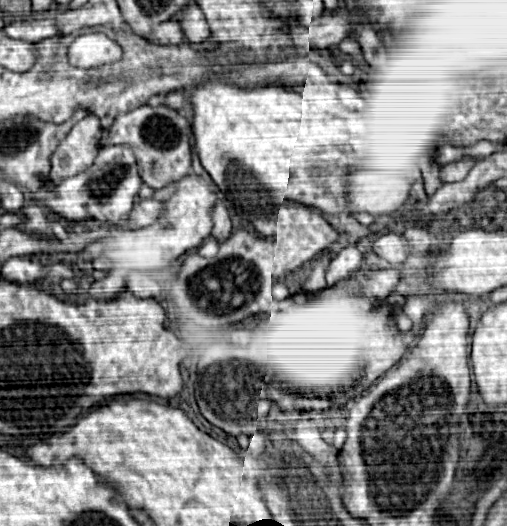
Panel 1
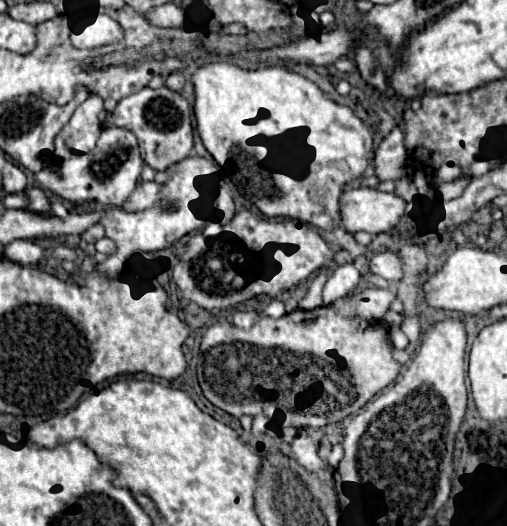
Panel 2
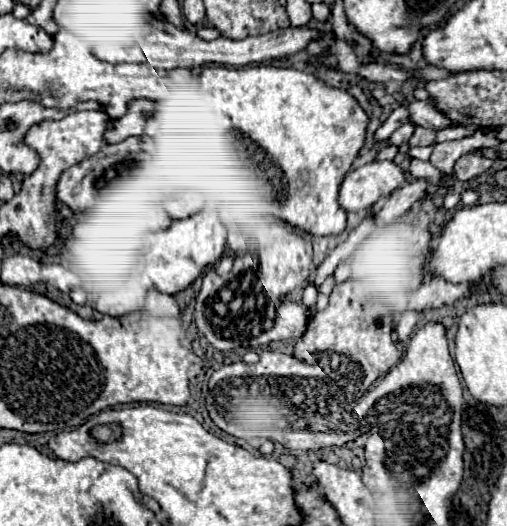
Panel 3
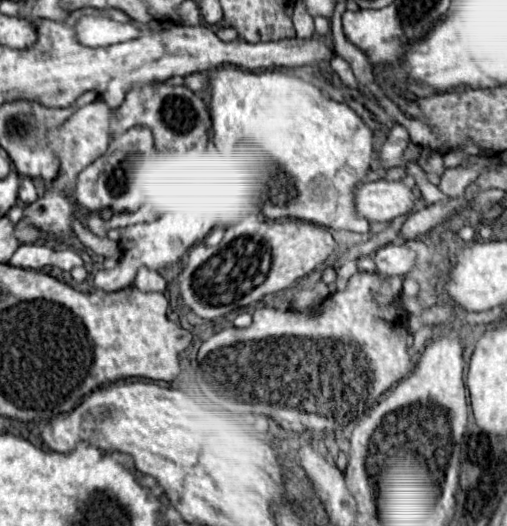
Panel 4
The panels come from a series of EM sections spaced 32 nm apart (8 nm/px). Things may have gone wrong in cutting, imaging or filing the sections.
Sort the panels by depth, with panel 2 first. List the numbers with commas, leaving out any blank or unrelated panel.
2, 1, 4, 3

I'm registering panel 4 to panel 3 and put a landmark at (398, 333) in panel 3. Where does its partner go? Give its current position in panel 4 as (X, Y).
(415, 340)

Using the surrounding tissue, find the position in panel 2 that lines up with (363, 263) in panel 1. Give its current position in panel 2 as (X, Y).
(360, 281)

